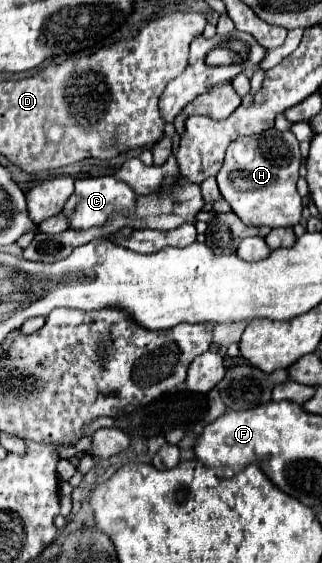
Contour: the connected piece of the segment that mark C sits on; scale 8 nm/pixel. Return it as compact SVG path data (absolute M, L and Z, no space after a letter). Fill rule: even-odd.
M113 175L77 179L75 191L63 207L63 215L67 217L69 227L75 231L85 231L91 227L103 227L115 213L129 215L131 211L135 211L135 193L131 191L131 187L127 183L121 183Z

